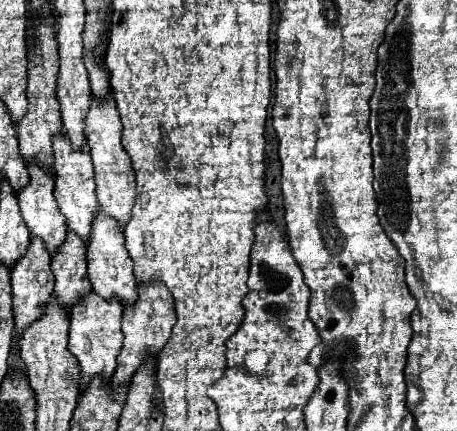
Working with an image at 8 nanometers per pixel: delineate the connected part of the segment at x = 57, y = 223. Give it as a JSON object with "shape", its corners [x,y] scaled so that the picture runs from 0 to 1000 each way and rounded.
{"shape":[[[68,378],[63,387],[68,425],[37,452],[46,499],[63,531],[68,555],[90,555],[98,578],[120,592],[142,564],[142,503],[133,503],[125,485],[125,466],[116,457],[120,411],[98,401],[85,383]]]}

